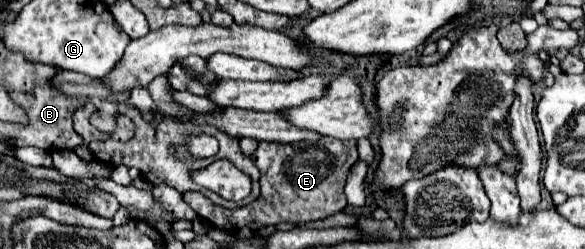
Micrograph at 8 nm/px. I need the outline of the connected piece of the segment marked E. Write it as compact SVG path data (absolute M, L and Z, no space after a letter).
M321 136L315 142L309 140L301 140L301 142L293 142L293 144L279 144L279 142L259 142L259 148L253 154L253 162L261 172L261 196L243 208L235 208L235 210L227 210L223 206L213 204L211 200L203 198L199 194L201 200L191 200L193 192L185 192L183 200L209 224L219 226L225 232L235 232L241 226L249 226L251 230L259 230L259 226L271 226L271 224L281 224L281 222L307 222L307 220L319 220L319 218L327 218L339 210L343 210L347 206L343 188L345 188L345 180L349 176L351 166L357 162L357 148L355 148L355 140L337 140L331 136Z

